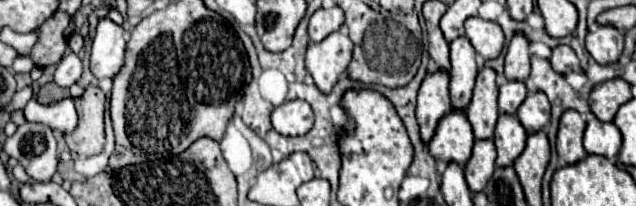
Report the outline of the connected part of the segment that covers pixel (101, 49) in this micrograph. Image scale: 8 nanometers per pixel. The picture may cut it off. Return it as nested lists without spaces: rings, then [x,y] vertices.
[[[109,18],[99,22],[89,58],[89,68],[97,80],[103,78],[113,80],[121,72],[125,44],[127,44],[127,34],[121,26],[117,26]]]

